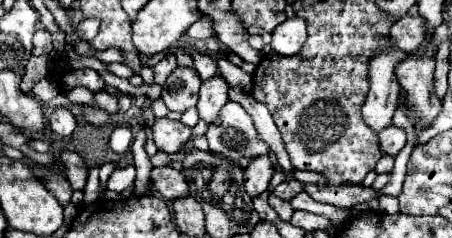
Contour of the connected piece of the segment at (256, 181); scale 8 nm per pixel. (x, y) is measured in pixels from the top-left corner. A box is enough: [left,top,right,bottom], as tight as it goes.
[244,156,276,198]

